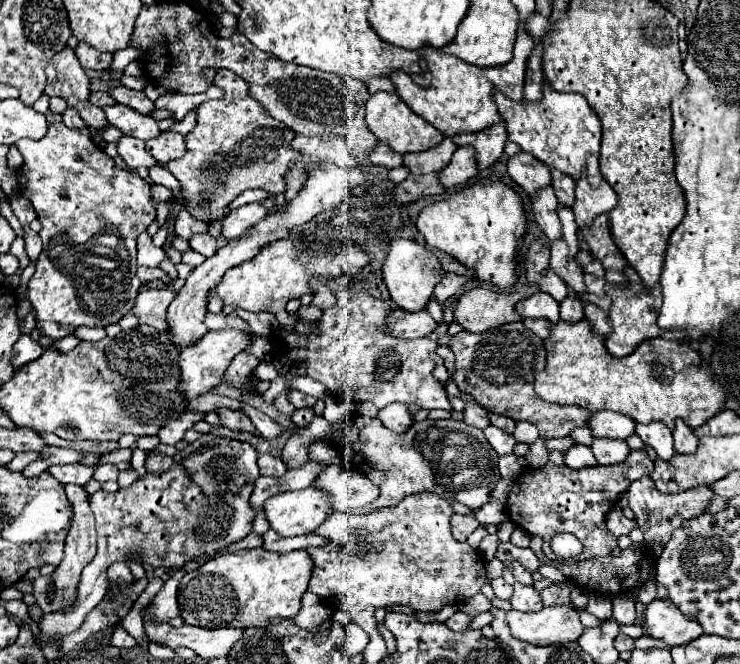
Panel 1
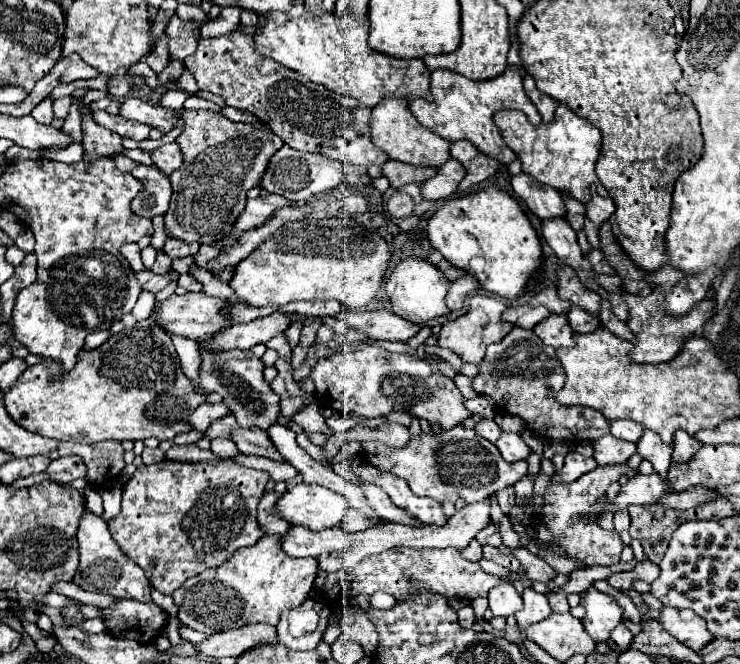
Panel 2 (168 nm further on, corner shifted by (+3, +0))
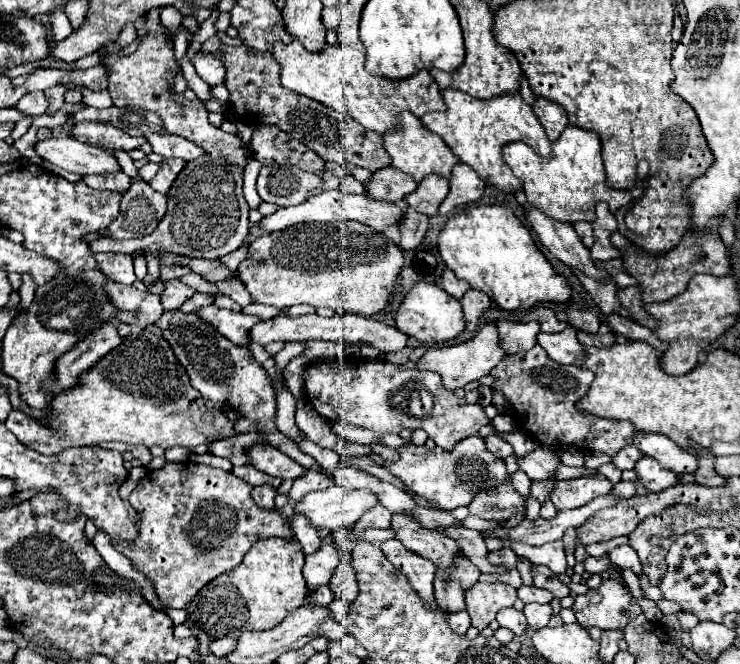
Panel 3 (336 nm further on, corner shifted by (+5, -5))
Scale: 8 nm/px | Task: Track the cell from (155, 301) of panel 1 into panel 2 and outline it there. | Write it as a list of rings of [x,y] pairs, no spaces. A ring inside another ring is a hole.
[[[186,292],[182,296],[172,294],[170,298],[156,302],[154,310],[152,310],[152,318],[158,326],[162,326],[168,334],[176,334],[176,336],[184,336],[184,338],[192,338],[192,340],[206,340],[210,338],[210,334],[216,334],[218,330],[222,330],[224,326],[230,324],[230,308],[226,304],[226,300],[222,298],[210,298],[204,292]],[[220,308],[228,310],[228,318],[220,316]]]

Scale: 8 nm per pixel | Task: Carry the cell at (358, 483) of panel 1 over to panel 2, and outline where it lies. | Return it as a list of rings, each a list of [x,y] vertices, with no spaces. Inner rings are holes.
[[[360,480],[360,486],[362,486],[362,492],[364,492],[370,508],[380,518],[384,518],[388,522],[398,522],[398,524],[412,524],[412,526],[420,524],[420,522],[414,522],[414,518],[410,518],[410,514],[406,514],[406,510],[400,510],[398,506],[394,506],[390,502],[388,494],[380,486],[376,486],[372,482],[364,482],[364,480]]]

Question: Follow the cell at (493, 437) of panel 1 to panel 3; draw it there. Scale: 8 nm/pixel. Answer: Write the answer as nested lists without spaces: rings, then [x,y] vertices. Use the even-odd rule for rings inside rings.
[[[538,447],[536,451],[532,451],[526,457],[518,459],[520,469],[532,479],[532,481],[540,481],[540,479],[556,479],[556,471],[560,465],[560,457],[556,455],[556,451],[552,451],[550,447]]]

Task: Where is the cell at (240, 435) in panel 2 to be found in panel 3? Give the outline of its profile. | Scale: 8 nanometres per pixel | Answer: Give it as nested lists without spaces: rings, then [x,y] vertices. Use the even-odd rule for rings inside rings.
[[[260,445],[260,447],[252,447],[250,451],[252,455],[252,465],[272,477],[280,477],[280,479],[292,479],[296,481],[298,477],[302,477],[306,471],[304,467],[300,467],[296,461],[288,459],[282,451],[278,451],[272,445]]]

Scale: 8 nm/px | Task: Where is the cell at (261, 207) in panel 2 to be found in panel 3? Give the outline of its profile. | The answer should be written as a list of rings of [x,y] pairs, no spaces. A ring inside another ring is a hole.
[[[332,189],[332,191],[324,191],[320,195],[314,195],[310,197],[308,201],[300,203],[300,205],[294,205],[294,207],[286,207],[286,209],[278,209],[274,215],[268,215],[264,217],[258,227],[266,233],[272,233],[272,231],[280,231],[280,229],[286,229],[290,225],[298,225],[298,223],[310,223],[310,221],[318,221],[318,223],[332,223],[332,221],[344,221],[344,219],[354,219],[358,223],[364,223],[376,231],[384,231],[392,225],[398,225],[402,221],[402,215],[404,211],[394,205],[394,203],[384,203],[384,201],[374,201],[370,199],[368,195],[346,195],[338,189]]]

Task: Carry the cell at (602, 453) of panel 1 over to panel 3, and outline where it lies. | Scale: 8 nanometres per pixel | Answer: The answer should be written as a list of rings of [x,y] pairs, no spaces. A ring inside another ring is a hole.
[[[628,445],[624,447],[622,451],[618,451],[614,457],[612,457],[612,463],[618,467],[618,469],[634,469],[636,461],[644,457],[644,453],[640,453],[640,449],[636,445]]]

